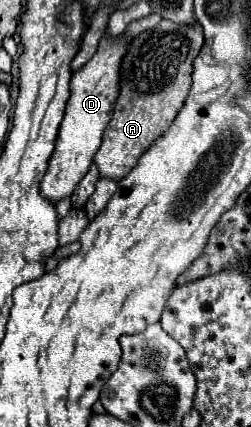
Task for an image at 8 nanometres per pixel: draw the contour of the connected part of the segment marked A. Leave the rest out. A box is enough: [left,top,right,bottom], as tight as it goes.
[94,20,202,180]

